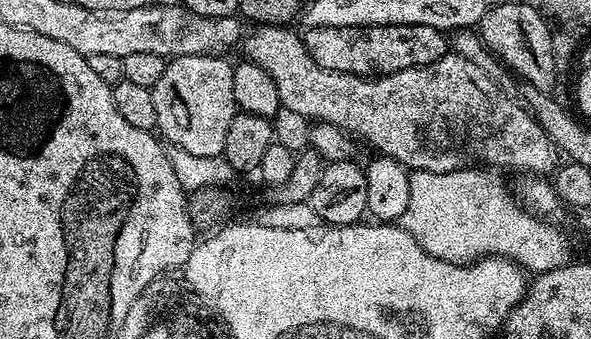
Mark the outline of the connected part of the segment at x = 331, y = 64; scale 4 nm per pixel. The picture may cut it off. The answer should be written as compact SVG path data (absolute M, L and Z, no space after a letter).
M378 25L377 27L310 27L302 35L306 49L318 65L331 71L375 77L402 69L430 65L449 54L450 39L430 25Z

